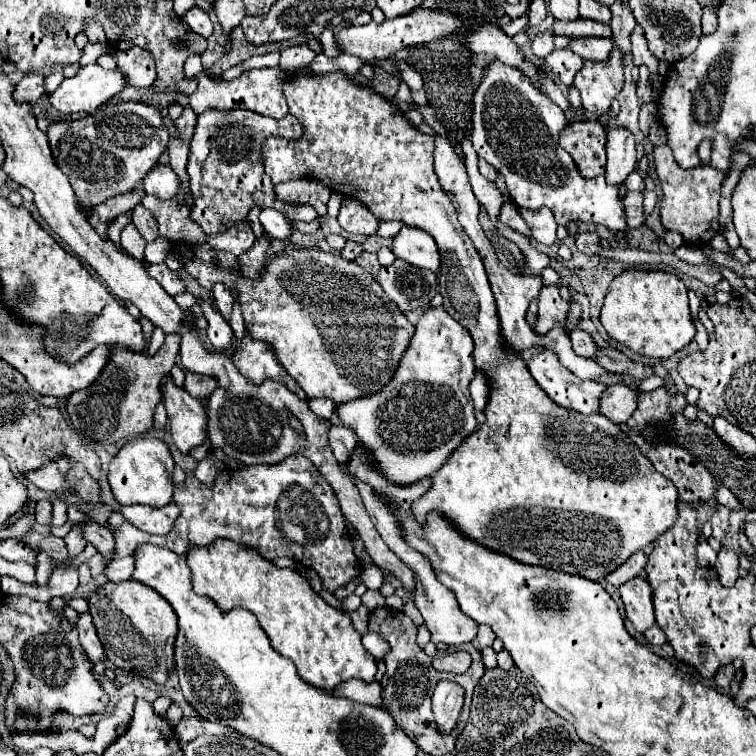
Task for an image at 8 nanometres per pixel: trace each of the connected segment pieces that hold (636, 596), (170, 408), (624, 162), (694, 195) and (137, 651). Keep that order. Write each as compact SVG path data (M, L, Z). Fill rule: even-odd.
M636 576L620 586L620 596L626 608L626 616L638 632L654 626L654 608L652 608L652 588L646 578Z
M172 380L164 384L164 406L168 412L174 444L182 454L190 454L192 448L206 442L206 412L202 404L188 396L188 392L176 388Z
M624 128L608 130L608 164L606 164L606 182L618 186L626 176L636 170L636 142L634 136Z
M654 146L654 170L660 178L664 198L660 202L660 220L666 230L676 230L682 234L684 242L696 240L696 246L706 244L710 238L718 234L718 200L720 200L720 184L726 176L726 172L716 170L710 166L708 154L702 152L702 164L690 170L684 170L676 164L672 150L668 146Z
M132 578L124 582L106 582L90 594L88 604L110 662L130 674L142 674L156 684L168 680L168 672L174 668L176 614L156 590Z

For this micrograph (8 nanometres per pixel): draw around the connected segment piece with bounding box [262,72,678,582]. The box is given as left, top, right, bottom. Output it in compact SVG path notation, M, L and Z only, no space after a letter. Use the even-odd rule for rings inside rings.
M334 72L334 74L288 74L288 80L284 80L284 98L288 102L288 112L300 120L304 134L298 140L288 140L288 138L280 138L280 136L268 136L262 144L262 158L264 158L264 170L266 174L272 178L274 184L278 182L290 182L290 180L300 180L300 178L312 178L322 182L324 186L328 186L330 190L342 194L342 196L350 196L356 198L358 202L362 202L380 222L384 220L402 220L408 226L416 226L426 230L428 234L432 234L432 238L438 244L440 256L442 256L442 266L438 272L438 290L444 298L444 308L446 312L458 320L472 336L474 340L474 364L476 370L482 372L484 376L488 376L488 386L490 386L490 394L488 394L488 402L484 408L486 414L486 422L480 424L470 436L466 436L466 440L450 454L450 458L444 462L444 466L432 476L432 486L412 504L412 516L416 518L418 524L424 524L428 512L438 512L442 514L458 532L462 532L468 540L490 548L494 552L500 552L520 564L528 564L528 566L542 566L542 568L554 568L566 574L576 574L588 580L602 580L606 578L608 572L616 570L622 562L626 562L626 558L630 558L636 550L644 550L648 548L658 536L662 536L674 522L676 522L676 504L678 504L678 496L676 496L676 486L670 484L668 478L660 476L660 472L656 472L656 468L652 466L652 462L640 452L640 448L614 424L610 422L606 416L602 414L592 414L592 416L584 416L580 412L572 412L568 408L560 408L554 400L548 398L548 394L532 380L532 374L528 372L522 354L514 352L512 348L508 348L508 344L502 338L502 330L500 330L500 320L498 320L498 310L496 310L496 300L494 294L490 290L490 282L488 276L484 272L484 264L482 258L478 254L478 250L474 248L472 240L468 238L468 234L464 232L464 228L458 222L458 214L452 206L450 196L444 192L444 188L438 182L438 176L434 172L434 136L430 134L422 134L416 126L412 126L406 116L384 96L380 96L378 92L374 92L370 86L358 86L354 84L354 80L350 80L346 74L342 72Z

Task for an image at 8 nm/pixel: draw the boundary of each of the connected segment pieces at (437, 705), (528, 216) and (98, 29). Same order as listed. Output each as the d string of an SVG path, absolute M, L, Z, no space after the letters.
M440 682L432 696L434 718L440 724L442 732L448 732L456 726L456 718L464 704L464 688L456 682Z
M518 208L522 218L528 222L532 228L532 238L540 244L552 246L556 242L556 220L548 208L538 208L538 210L522 210Z
M86 20L84 22L84 32L86 32L86 36L88 36L90 42L102 42L102 44L106 44L106 36L102 32L102 26L96 20Z

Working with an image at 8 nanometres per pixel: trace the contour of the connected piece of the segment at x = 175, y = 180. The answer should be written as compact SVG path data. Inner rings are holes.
M156 164L142 180L144 184L144 192L146 194L154 194L162 200L174 198L174 194L180 188L180 176L172 170L170 164Z

